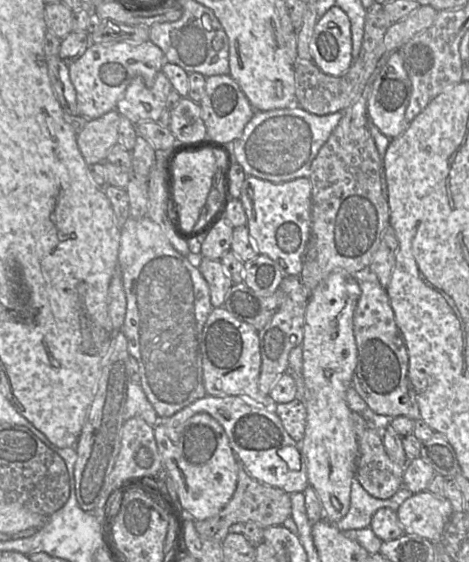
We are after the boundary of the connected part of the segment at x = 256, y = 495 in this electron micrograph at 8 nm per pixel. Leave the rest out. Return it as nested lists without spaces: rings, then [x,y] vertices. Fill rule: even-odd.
[[[239,462],[237,487],[232,498],[217,515],[195,521],[195,529],[205,539],[222,542],[233,524],[254,522],[266,529],[271,526],[282,525],[291,517],[291,512],[292,506],[289,493],[282,489],[265,485],[252,478]]]

